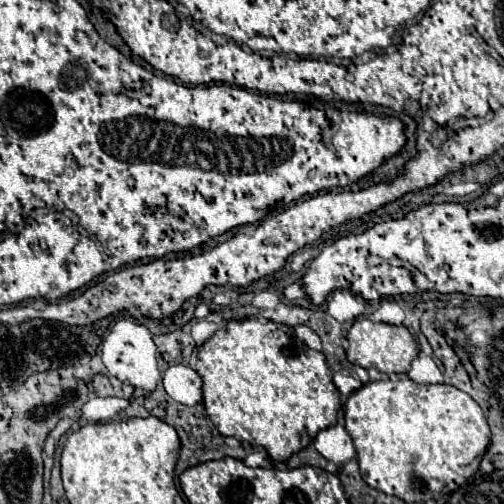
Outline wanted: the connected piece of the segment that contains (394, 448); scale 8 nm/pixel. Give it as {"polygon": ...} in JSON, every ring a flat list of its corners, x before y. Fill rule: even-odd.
{"polygon":[[404,377,370,381,348,397,344,421,358,453,362,479,372,489,386,495,396,495,406,503,424,501,426,495,436,497,450,494,461,487,477,471,472,470,478,457,480,464,490,443,490,428,480,405,468,393,444,383,420,387]]}

